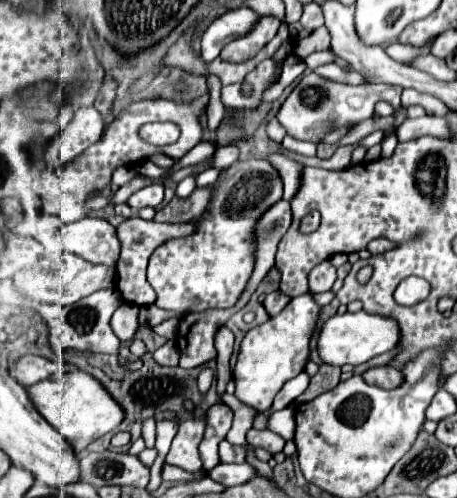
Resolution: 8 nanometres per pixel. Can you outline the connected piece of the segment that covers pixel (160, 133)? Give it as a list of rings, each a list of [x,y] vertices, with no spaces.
[[[153,122],[143,126],[143,138],[149,144],[157,144],[157,146],[173,144],[179,138],[179,134],[181,134],[181,130],[173,122]]]

